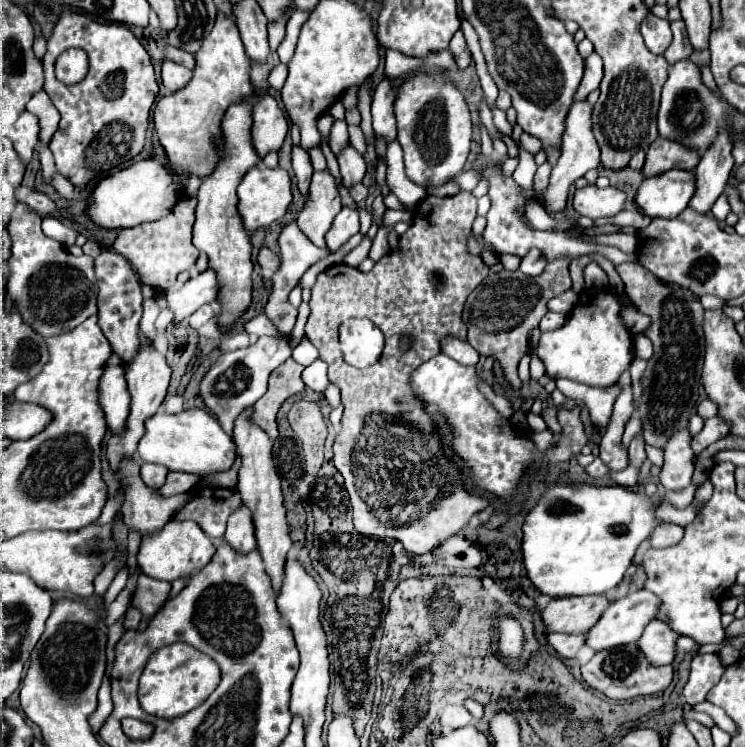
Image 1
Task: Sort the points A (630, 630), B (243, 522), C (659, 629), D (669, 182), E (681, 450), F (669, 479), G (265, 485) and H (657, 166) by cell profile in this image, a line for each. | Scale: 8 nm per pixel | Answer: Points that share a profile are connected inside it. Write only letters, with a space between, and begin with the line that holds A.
A
B
C
D
E F
G
H

